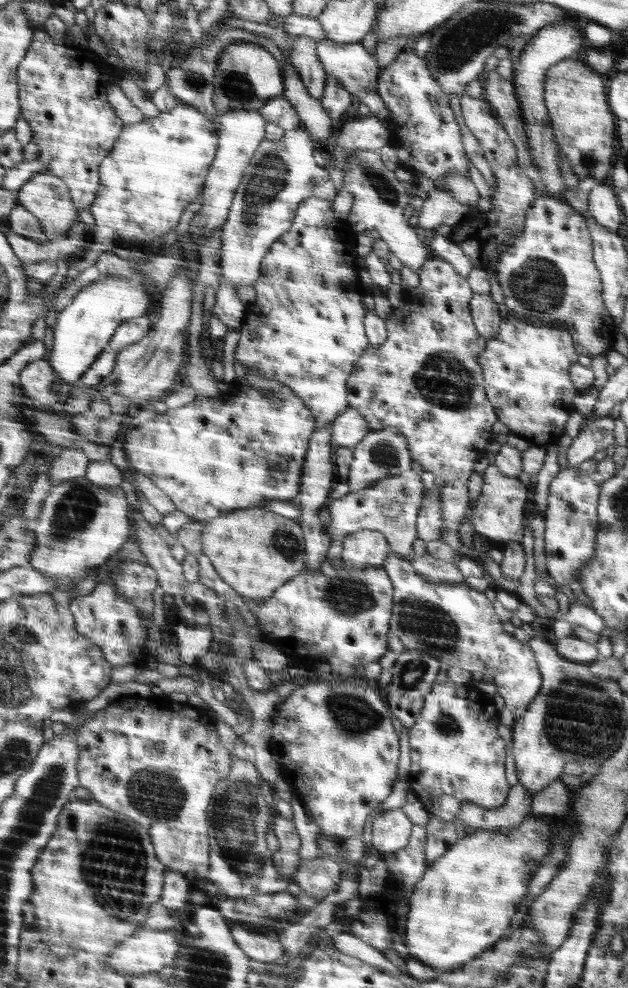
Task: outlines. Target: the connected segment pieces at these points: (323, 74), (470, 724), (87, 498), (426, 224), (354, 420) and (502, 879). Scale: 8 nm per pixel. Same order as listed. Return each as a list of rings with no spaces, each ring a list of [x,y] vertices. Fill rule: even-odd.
[[[292,36],[292,41],[292,50],[288,53],[291,65],[297,70],[307,93],[320,101],[328,74],[318,58],[317,41],[307,36]]]
[[[434,684],[432,691],[425,696],[422,711],[416,719],[414,727],[410,728],[410,756],[411,768],[406,786],[413,791],[418,800],[424,804],[430,816],[437,816],[441,820],[450,822],[460,812],[466,801],[472,801],[478,806],[493,809],[505,804],[510,784],[504,776],[504,758],[506,758],[506,744],[498,734],[498,716],[488,716],[484,710],[486,706],[434,706],[434,704],[480,704],[490,702],[478,690],[466,688],[467,684]]]
[[[81,476],[62,481],[51,489],[51,493],[44,500],[41,517],[36,521],[37,547],[33,552],[31,565],[44,574],[56,577],[70,577],[75,586],[86,573],[92,572],[109,561],[116,554],[122,544],[129,539],[130,525],[128,523],[128,505],[126,495],[120,485],[117,489],[105,489],[95,485],[89,478]]]
[[[437,187],[423,196],[425,202],[420,210],[418,228],[432,231],[442,225],[454,226],[469,214],[468,206],[460,204],[442,188]]]
[[[346,409],[332,422],[332,446],[334,448],[354,448],[368,436],[371,428],[365,416],[354,409]]]
[[[525,817],[513,829],[489,831],[480,829],[474,834],[458,839],[449,849],[437,858],[420,881],[414,886],[409,902],[408,918],[404,925],[404,944],[409,950],[408,956],[430,964],[434,970],[454,970],[462,964],[474,960],[484,950],[488,950],[494,942],[498,942],[504,930],[510,928],[512,916],[516,914],[516,906],[524,900],[528,892],[528,882],[532,880],[531,866],[546,856],[550,846],[550,824],[542,826],[536,817]]]

